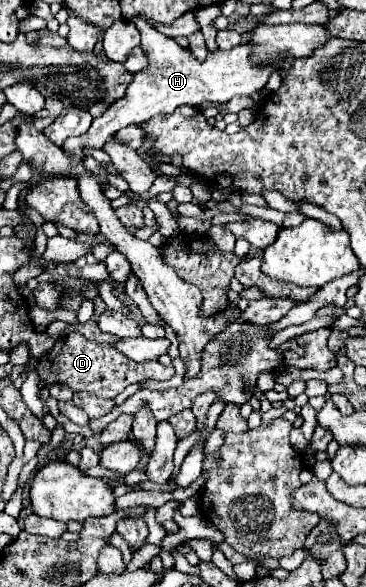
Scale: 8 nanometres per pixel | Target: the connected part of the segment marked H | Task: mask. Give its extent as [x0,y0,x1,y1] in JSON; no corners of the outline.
[63,16,271,158]

